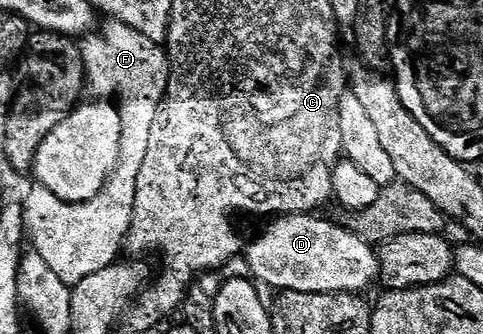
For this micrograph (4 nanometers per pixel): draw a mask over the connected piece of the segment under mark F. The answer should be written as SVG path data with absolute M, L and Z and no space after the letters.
M117 19L106 23L101 34L88 35L79 49L88 95L95 100L119 98L120 146L117 164L106 179L105 186L86 202L64 202L38 185L34 185L33 191L23 198L25 232L28 241L33 241L32 249L43 256L48 267L70 288L77 286L79 280L87 280L87 276L95 276L95 272L113 265L118 261L120 254L117 253L122 253L135 204L139 168L143 168L151 127L169 86L168 51L160 43L148 40L147 36Z

